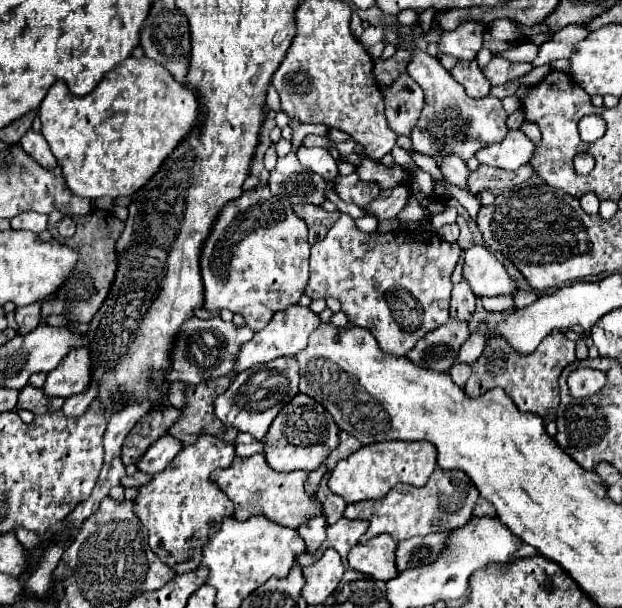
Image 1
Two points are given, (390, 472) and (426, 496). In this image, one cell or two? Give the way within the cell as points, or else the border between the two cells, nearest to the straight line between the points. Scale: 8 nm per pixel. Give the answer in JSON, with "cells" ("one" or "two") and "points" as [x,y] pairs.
{"cells":"two","points":[[363,501],[382,499],[392,488],[401,483],[421,488],[423,485],[426,485],[428,478],[430,478],[432,472],[437,467]]}

